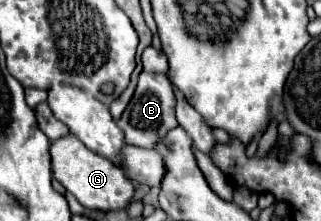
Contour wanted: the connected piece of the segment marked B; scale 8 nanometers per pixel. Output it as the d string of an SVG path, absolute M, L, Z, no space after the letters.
M143 71L139 75L139 83L137 83L133 99L129 101L121 119L117 121L117 125L125 133L125 143L153 149L159 143L159 139L163 139L165 133L177 125L175 105L177 105L177 97L175 97L175 89L169 77L165 73L145 73Z

